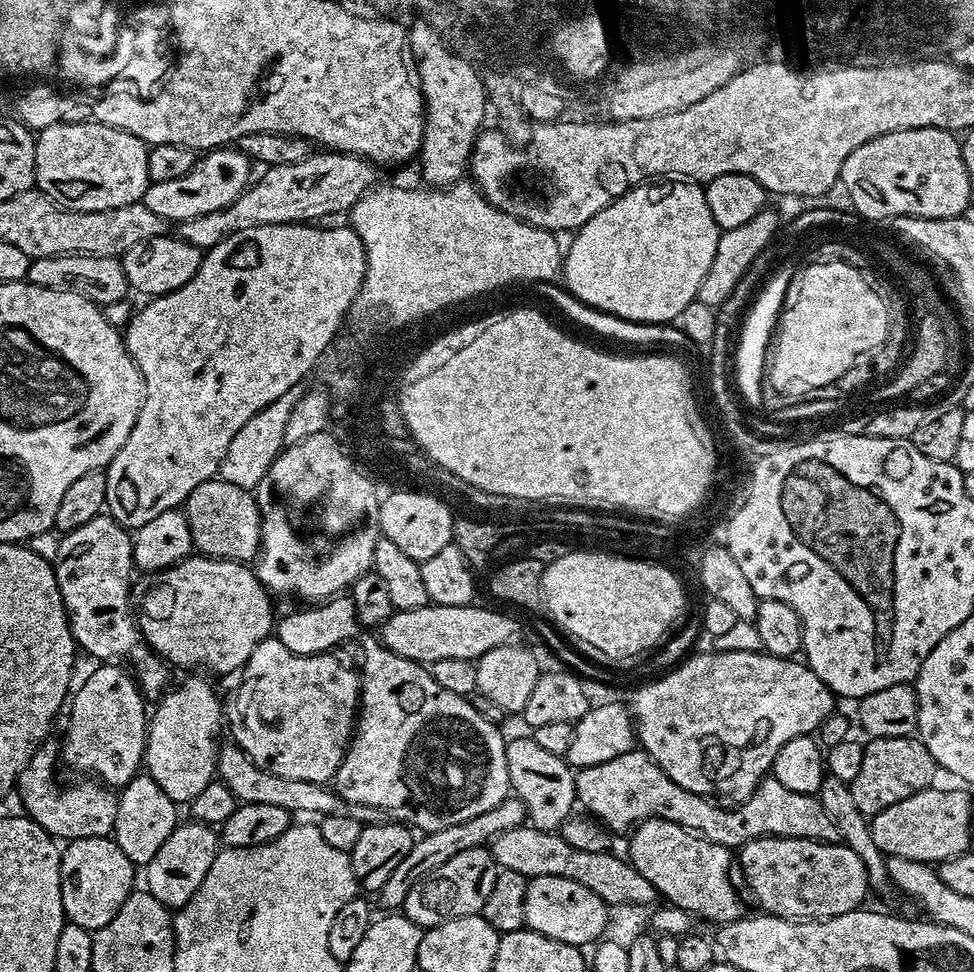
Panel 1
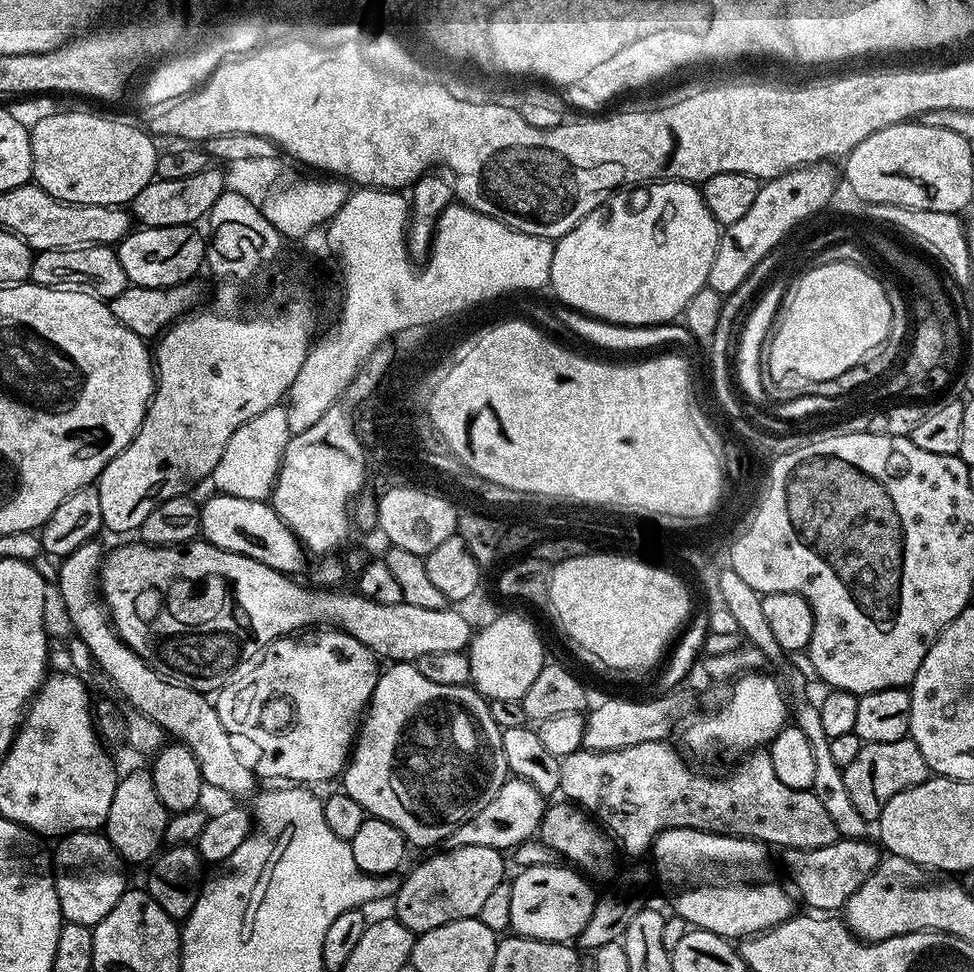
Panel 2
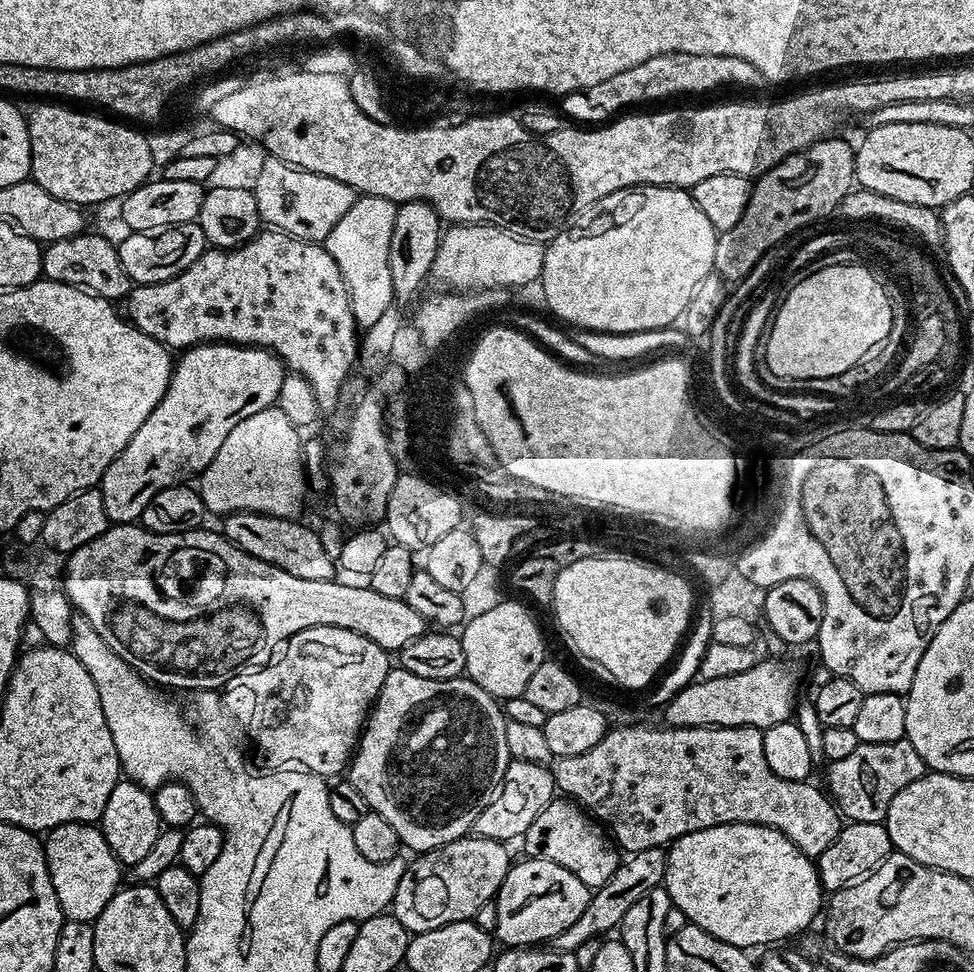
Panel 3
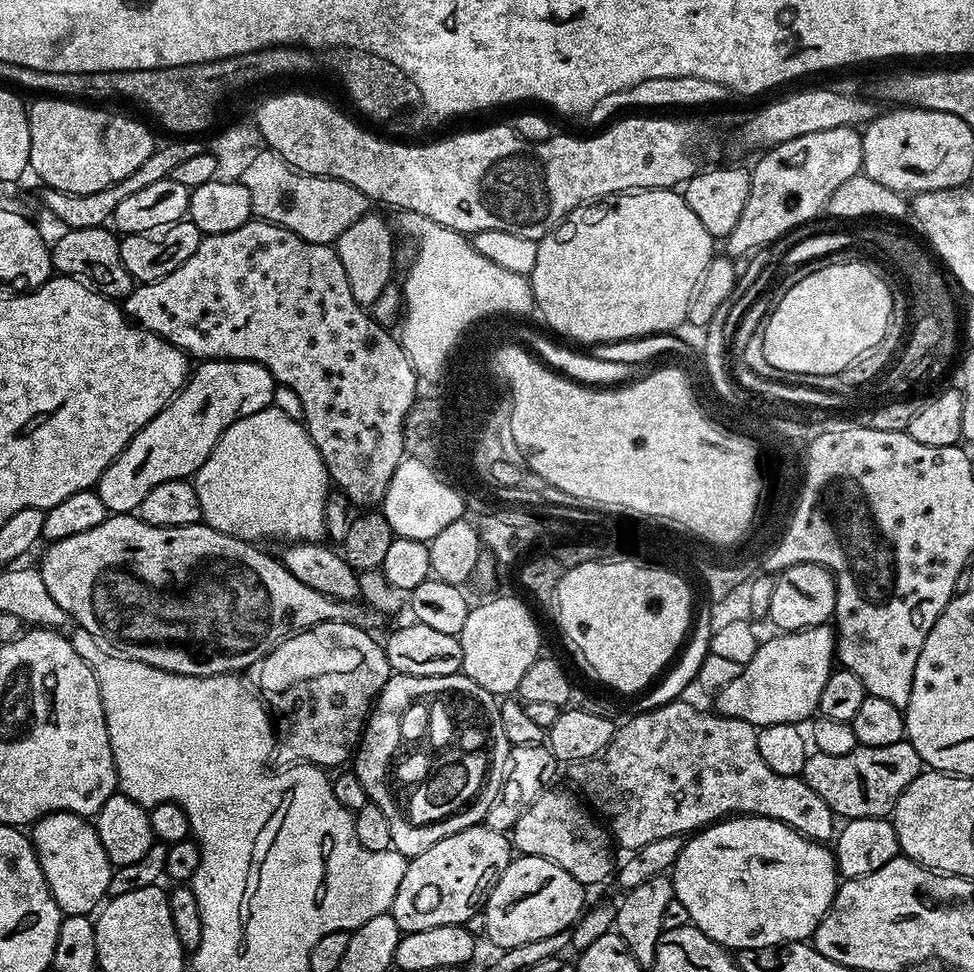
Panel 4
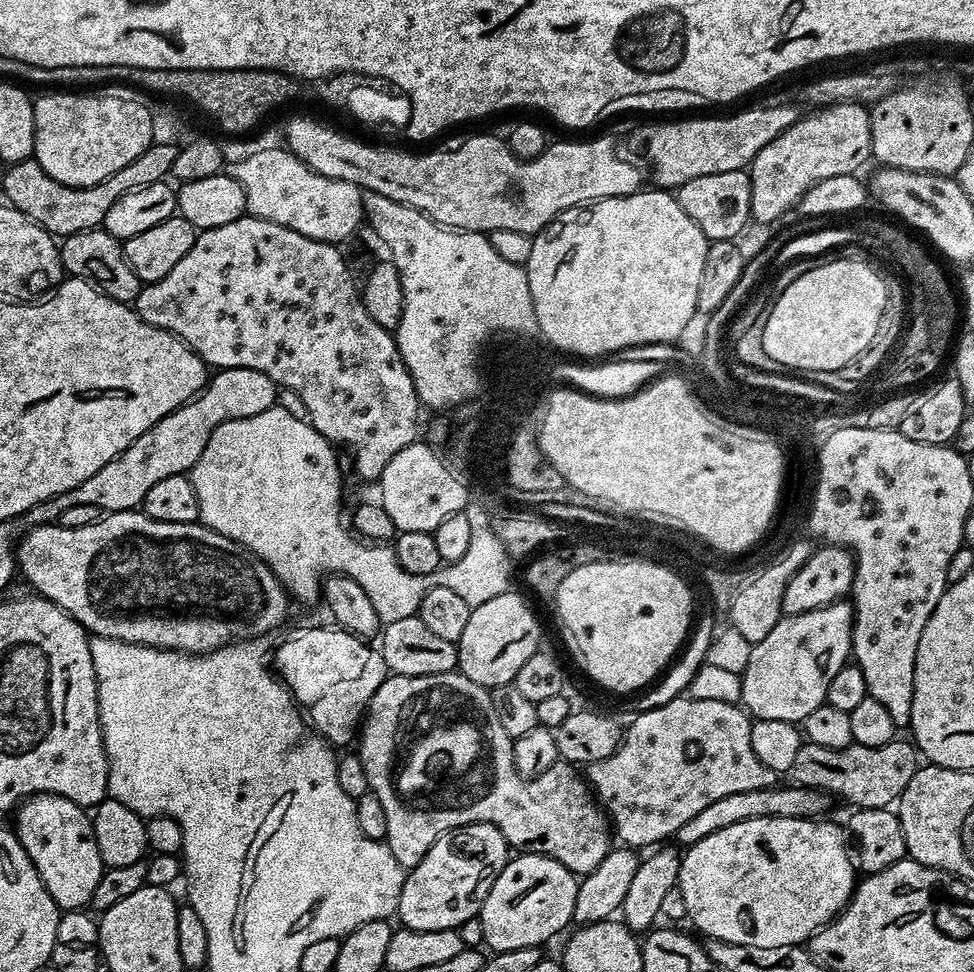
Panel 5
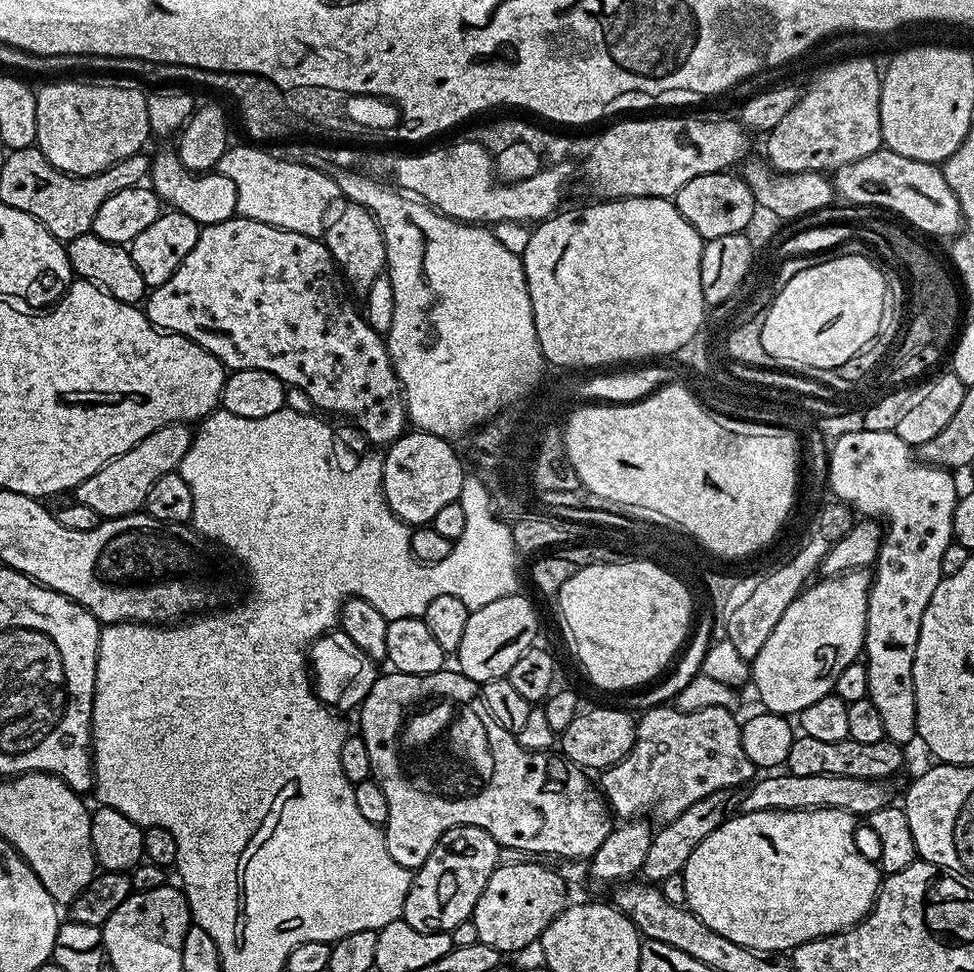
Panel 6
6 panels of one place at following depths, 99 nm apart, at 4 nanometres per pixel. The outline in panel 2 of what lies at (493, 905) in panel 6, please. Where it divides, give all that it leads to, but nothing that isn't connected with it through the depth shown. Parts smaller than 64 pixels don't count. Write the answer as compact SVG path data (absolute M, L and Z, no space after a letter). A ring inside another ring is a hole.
M559 863L521 867L510 880L511 931L517 936L535 940L572 942L582 934L597 903L597 893L587 884L579 871L571 867L559 868Z

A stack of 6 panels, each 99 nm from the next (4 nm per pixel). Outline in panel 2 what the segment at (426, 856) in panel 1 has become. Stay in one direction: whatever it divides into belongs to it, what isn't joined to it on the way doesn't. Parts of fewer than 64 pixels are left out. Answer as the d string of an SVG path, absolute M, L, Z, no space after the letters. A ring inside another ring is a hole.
M509 778L504 781L502 790L490 798L489 804L481 812L474 814L470 822L462 822L454 834L450 834L446 844L448 848L462 846L490 846L501 850L515 850L520 844L531 841L540 831L540 823L544 817L546 797L530 782Z

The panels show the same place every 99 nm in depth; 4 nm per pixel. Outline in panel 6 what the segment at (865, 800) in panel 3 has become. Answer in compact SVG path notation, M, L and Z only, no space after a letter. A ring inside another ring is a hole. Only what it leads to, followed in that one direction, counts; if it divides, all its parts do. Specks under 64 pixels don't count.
M800 734L793 739L788 755L787 771L794 775L842 775L846 778L860 778L875 781L887 781L887 776L892 776L904 764L905 749L901 745L893 744L891 740L885 738L874 742L854 742L847 739L842 742L822 742L818 738Z

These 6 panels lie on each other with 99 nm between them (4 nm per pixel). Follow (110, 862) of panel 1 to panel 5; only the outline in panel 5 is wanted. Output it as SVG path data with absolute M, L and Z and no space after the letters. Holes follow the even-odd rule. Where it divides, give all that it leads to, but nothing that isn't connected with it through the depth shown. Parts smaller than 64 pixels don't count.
M54 794L30 796L15 809L14 831L22 842L30 862L38 870L50 898L61 910L80 910L91 905L92 895L105 867L98 854L92 817L79 804ZM85 904L85 905L84 905Z

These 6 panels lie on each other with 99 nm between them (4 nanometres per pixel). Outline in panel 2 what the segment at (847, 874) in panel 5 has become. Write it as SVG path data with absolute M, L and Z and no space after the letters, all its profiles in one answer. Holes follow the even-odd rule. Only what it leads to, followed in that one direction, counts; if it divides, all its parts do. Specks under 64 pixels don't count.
M668 828L657 834L650 849L650 857L652 856L651 863L659 879L661 876L672 891L671 911L675 915L681 916L688 926L710 930L736 942L773 928L793 915L793 897L787 887L784 889L778 881L772 880L768 852L769 849L759 840L747 840L741 836L720 836L716 832L699 832L693 828Z

